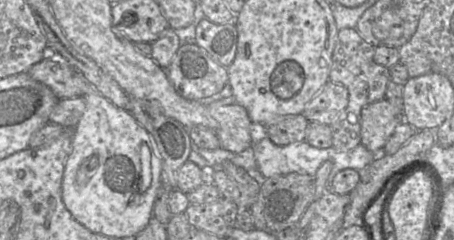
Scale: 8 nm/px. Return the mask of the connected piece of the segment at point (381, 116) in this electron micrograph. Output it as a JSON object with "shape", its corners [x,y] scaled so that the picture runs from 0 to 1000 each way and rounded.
{"shape":[[[848,408],[804,438],[795,458],[795,604],[833,646],[888,504],[885,450]]]}

